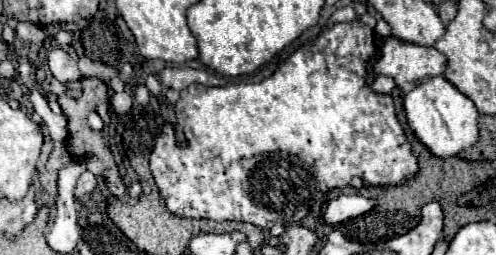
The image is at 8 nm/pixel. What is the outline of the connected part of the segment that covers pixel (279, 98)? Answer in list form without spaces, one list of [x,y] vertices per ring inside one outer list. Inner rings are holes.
[[[356,19],[352,23],[338,23],[338,25],[330,27],[328,31],[324,31],[320,35],[320,39],[296,49],[272,77],[268,77],[260,83],[236,83],[236,85],[224,85],[224,87],[204,87],[204,85],[194,83],[194,85],[188,85],[184,91],[180,91],[180,99],[174,105],[174,113],[176,113],[176,123],[182,127],[182,133],[186,137],[186,147],[180,147],[176,143],[175,129],[166,123],[162,126],[148,159],[156,187],[162,195],[168,211],[178,217],[188,217],[188,219],[246,221],[260,229],[270,229],[276,223],[282,223],[282,225],[298,223],[300,219],[306,217],[312,203],[320,201],[320,199],[316,199],[318,193],[324,195],[326,191],[330,191],[334,187],[348,187],[352,177],[360,177],[366,185],[388,187],[388,185],[400,185],[408,177],[416,175],[418,159],[412,155],[404,129],[398,123],[392,97],[376,95],[366,83],[366,71],[368,71],[366,63],[372,63],[374,51],[376,51],[374,49],[374,31],[368,25],[364,25],[360,19]]]

